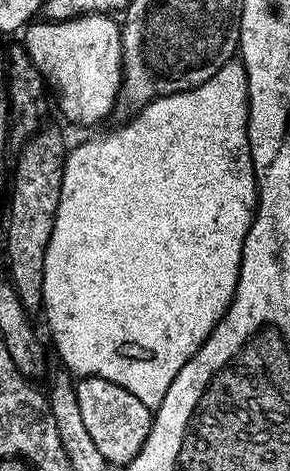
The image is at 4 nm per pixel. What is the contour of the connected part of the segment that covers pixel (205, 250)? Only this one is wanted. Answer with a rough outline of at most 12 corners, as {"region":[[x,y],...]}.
{"region":[[247,72],[66,153],[60,361],[154,410],[235,297]]}

